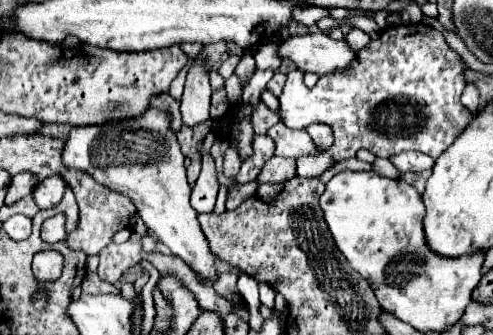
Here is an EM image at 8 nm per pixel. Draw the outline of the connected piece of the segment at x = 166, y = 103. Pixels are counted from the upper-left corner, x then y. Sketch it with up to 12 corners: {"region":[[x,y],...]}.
{"region":[[158,94],[150,106],[174,112],[174,124],[180,126],[178,106],[170,94]]}

